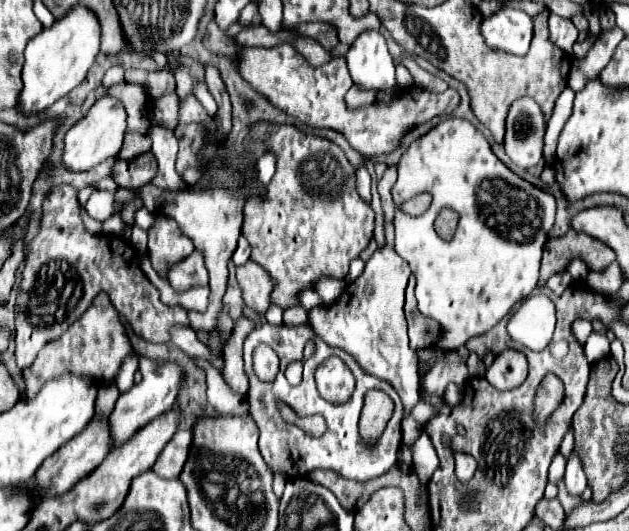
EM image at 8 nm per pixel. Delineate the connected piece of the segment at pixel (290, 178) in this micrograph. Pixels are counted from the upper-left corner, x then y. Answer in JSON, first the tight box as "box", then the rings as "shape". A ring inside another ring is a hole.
{"box":[241,122,375,326],"shape":[[[261,122],[253,126],[253,136],[265,138],[269,150],[275,152],[277,172],[267,186],[265,198],[247,200],[243,208],[245,220],[241,234],[253,248],[251,260],[259,264],[273,282],[271,306],[265,312],[265,320],[279,326],[283,324],[283,310],[273,306],[275,300],[291,306],[295,304],[297,294],[305,288],[313,288],[319,278],[345,278],[349,262],[367,248],[373,238],[375,222],[375,212],[369,202],[365,202],[371,200],[371,176],[365,166],[359,168],[355,188],[355,168],[343,150],[325,138],[303,134],[295,126],[273,126]],[[307,178],[317,178],[323,186],[307,186]],[[313,192],[325,192],[325,196]],[[291,272],[299,274],[291,276]]]}

